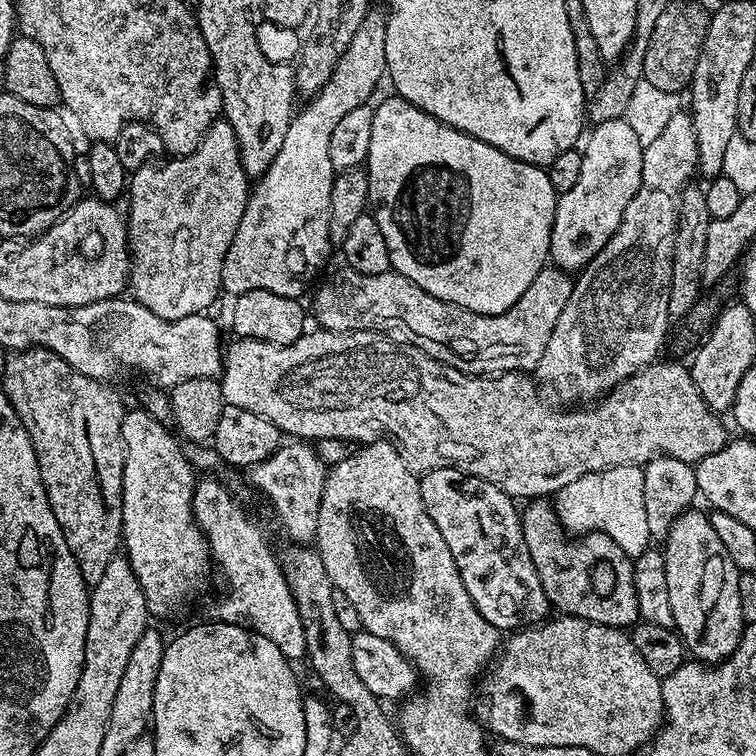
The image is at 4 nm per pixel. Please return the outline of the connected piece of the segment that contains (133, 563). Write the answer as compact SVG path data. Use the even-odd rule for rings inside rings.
M143 410L135 411L125 411L122 418L122 552L138 578L138 586L142 586L149 617L172 616L187 600L194 599L207 586L208 575L214 572L212 552L208 548L208 539L196 524L192 513L192 495L198 476L184 456L181 441L173 435L165 421L156 420Z

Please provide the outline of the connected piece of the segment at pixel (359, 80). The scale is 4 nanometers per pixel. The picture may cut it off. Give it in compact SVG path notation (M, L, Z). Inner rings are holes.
M369 10L366 18L362 18L362 26L354 30L354 38L350 38L350 46L338 58L338 66L334 66L334 74L322 86L319 92L304 109L293 115L290 126L286 130L286 138L282 146L278 146L278 154L274 154L274 162L264 171L264 175L255 181L249 191L246 210L242 214L242 222L238 222L238 234L234 234L234 242L230 242L230 250L226 250L226 262L222 262L222 278L220 287L225 293L232 292L233 297L246 294L250 290L270 290L270 294L282 294L295 300L303 297L308 287L313 287L312 279L324 268L328 255L334 251L330 237L330 190L334 173L330 166L330 130L350 110L369 103L380 84L385 79L386 66L386 16L383 11Z

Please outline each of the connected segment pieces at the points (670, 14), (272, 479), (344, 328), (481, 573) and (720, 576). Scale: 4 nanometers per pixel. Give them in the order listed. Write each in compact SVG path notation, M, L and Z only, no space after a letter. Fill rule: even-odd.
M673 2L666 6L654 26L654 34L650 34L642 79L653 84L657 90L683 93L692 83L694 66L698 66L698 54L708 32L708 18L709 13L703 12L696 4Z
M299 438L289 439L287 442L281 443L280 448L274 450L274 454L270 454L270 458L266 462L255 464L250 469L250 476L252 476L253 486L272 503L272 508L276 511L277 518L284 523L284 528L288 531L288 536L292 539L292 542L315 541L318 510L322 502L322 490L328 477L326 465L322 458L319 457L315 447Z
M347 266L341 267L341 272L336 272L320 289L315 289L316 297L310 304L310 312L316 316L332 316L332 321L326 324L329 332L379 332L396 334L401 328L409 332L410 343L415 348L420 348L430 358L442 362L446 366L454 366L471 376L490 376L502 372L527 372L531 373L546 354L546 342L550 342L550 334L554 334L554 326L562 310L566 310L566 302L570 302L573 277L567 271L555 266L546 266L534 278L530 290L497 316L487 316L466 310L462 306L454 306L450 302L442 302L434 298L434 294L426 294L422 286L410 282L410 278L400 276L391 270L382 274L362 274Z
M435 468L423 473L420 476L420 493L422 494L422 502L426 506L426 514L430 514L430 518L434 518L434 526L438 526L438 531L441 532L442 539L446 541L446 546L450 546L450 554L454 554L454 566L458 566L458 574L462 578L462 586L466 586L466 594L470 594L478 614L482 614L482 618L486 618L486 622L490 622L490 626L501 630L519 630L534 624L543 624L545 620L549 619L550 605L542 590L538 570L534 570L534 558L530 558L530 550L526 546L522 516L518 508L516 512L517 501L513 497L507 496L498 486L494 486L477 476L472 476L468 472L459 472L457 468Z
M689 510L676 519L670 526L667 536L662 542L664 561L666 562L666 594L670 602L672 623L680 637L689 657L706 665L720 664L727 656L732 656L739 646L746 627L742 614L742 598L740 597L740 574L734 558L726 554L726 546L722 546L722 538L714 530L709 513Z

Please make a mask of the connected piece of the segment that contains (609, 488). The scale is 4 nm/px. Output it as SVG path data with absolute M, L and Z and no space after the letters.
M639 464L614 466L601 472L586 474L586 478L578 478L556 493L556 517L559 518L565 533L605 532L614 538L614 542L618 542L618 546L622 546L622 550L626 550L628 556L641 556L649 551L652 540L650 526L646 526L646 498L642 498L643 481L644 469Z

